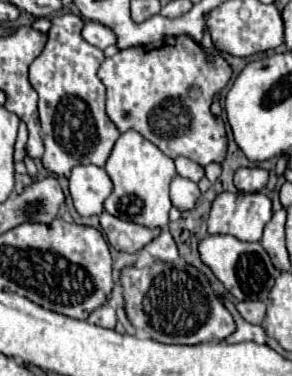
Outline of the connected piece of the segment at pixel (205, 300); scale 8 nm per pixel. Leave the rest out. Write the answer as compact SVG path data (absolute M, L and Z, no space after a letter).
M153 263L147 267L129 265L119 273L123 285L125 313L131 325L147 337L169 345L199 345L209 341L223 341L235 333L235 321L223 299L215 293L211 281L193 265Z

